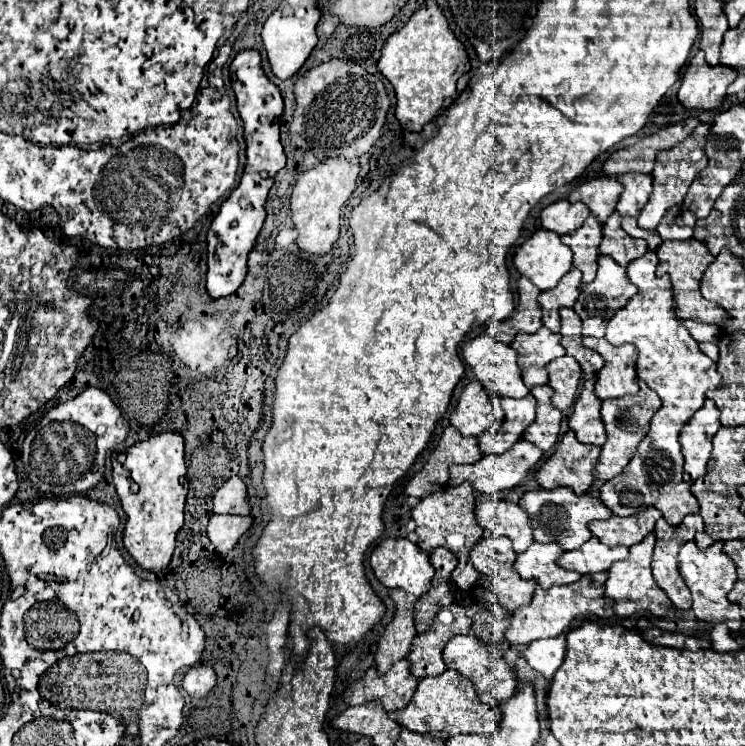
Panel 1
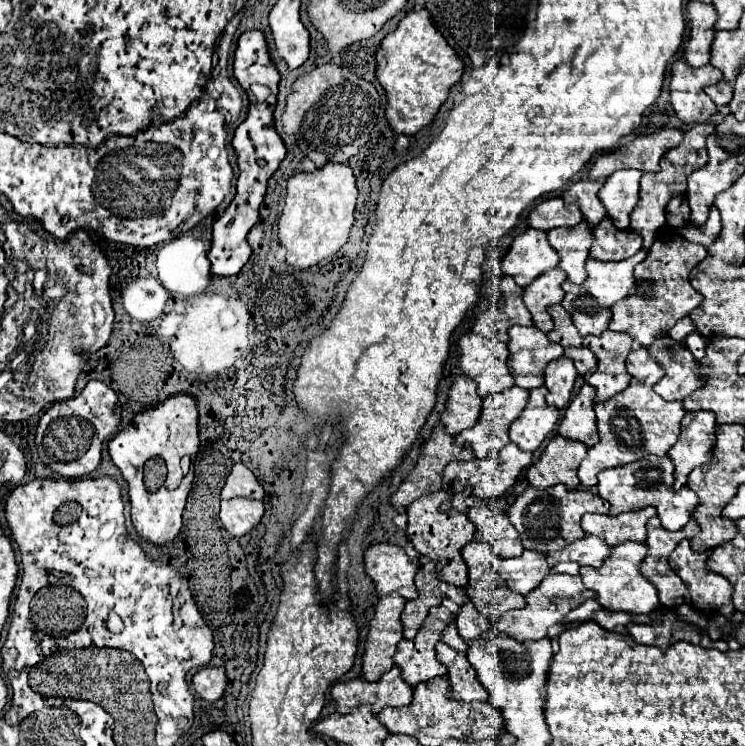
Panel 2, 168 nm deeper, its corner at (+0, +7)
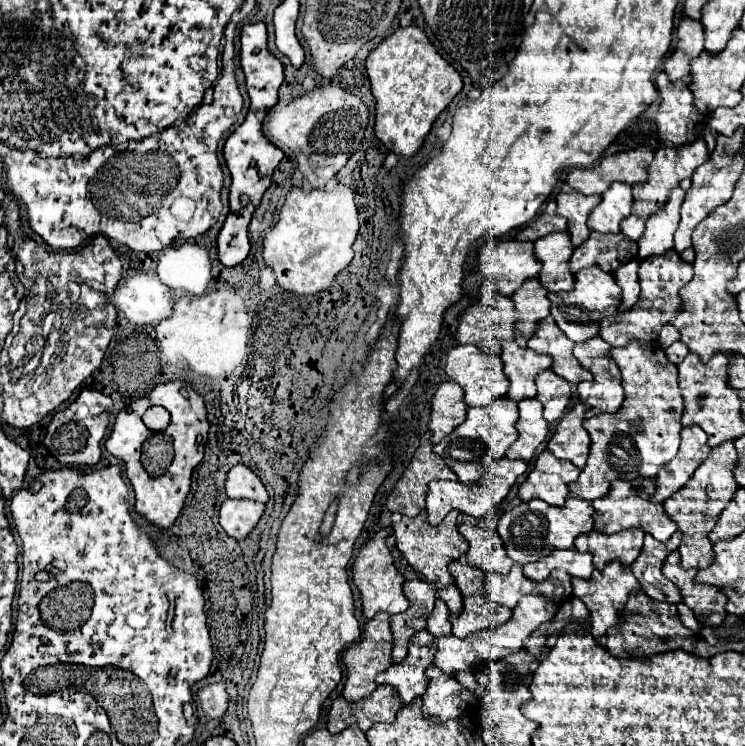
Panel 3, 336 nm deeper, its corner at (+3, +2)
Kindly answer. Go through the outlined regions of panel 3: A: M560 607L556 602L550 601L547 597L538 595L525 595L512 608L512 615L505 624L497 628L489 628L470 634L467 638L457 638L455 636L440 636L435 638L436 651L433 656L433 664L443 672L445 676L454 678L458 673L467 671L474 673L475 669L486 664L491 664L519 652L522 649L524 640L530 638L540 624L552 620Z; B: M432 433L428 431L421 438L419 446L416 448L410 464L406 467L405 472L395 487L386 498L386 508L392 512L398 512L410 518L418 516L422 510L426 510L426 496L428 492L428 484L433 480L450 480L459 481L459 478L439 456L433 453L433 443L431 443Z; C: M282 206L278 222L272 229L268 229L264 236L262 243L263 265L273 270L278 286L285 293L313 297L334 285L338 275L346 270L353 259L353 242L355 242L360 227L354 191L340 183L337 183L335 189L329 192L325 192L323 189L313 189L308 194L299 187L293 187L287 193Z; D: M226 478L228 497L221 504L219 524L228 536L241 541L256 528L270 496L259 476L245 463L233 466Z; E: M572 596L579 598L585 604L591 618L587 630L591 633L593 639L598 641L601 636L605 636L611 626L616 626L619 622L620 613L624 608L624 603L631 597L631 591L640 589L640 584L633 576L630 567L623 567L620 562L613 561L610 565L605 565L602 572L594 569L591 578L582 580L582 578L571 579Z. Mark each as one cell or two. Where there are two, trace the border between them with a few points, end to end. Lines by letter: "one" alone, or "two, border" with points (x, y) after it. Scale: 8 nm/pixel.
A: one
B: one
C: one
D: two, border (228, 497), (254, 499), (265, 504)
E: one

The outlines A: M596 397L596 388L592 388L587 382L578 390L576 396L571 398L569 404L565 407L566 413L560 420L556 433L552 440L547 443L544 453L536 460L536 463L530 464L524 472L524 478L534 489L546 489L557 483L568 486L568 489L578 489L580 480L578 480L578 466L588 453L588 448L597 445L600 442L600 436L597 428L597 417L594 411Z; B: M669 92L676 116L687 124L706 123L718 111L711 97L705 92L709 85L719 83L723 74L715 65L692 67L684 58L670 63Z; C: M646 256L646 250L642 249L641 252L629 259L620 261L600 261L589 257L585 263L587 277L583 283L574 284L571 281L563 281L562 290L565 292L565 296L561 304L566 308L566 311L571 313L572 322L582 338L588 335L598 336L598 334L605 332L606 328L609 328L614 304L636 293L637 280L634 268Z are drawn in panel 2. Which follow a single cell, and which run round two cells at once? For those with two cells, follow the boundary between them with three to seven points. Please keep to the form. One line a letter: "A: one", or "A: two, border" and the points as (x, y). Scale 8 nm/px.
A: two, border (556, 433), (575, 440), (581, 440), (588, 447)
B: one
C: one

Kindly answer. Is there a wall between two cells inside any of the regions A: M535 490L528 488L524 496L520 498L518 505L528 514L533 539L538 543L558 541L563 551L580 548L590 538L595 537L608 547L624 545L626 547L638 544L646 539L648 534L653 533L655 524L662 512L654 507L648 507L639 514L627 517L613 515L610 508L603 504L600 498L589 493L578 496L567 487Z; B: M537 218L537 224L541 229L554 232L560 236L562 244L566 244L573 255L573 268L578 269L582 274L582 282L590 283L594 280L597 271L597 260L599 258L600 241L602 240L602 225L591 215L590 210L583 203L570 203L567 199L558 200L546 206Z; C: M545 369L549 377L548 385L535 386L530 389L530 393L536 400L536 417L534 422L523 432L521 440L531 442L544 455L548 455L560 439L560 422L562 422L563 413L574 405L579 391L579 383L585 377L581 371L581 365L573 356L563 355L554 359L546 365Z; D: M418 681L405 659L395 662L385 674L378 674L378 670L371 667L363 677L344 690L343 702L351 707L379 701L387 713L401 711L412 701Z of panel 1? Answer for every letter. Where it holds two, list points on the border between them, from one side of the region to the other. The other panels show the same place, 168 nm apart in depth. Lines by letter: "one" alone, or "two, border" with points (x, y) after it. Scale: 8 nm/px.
A: two, border (613, 515), (607, 519), (594, 519), (587, 525), (593, 536)
B: two, border (590, 214), (580, 227), (563, 233), (560, 236)
C: two, border (549, 384), (553, 391), (551, 402), (563, 412)
D: one

